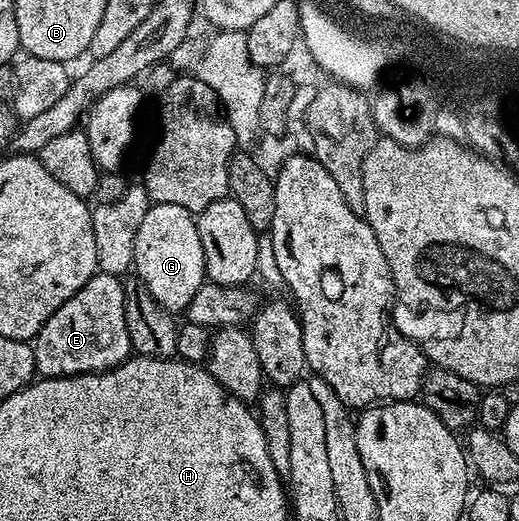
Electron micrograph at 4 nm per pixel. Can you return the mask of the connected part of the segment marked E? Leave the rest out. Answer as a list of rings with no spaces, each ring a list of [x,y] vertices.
[[[97,273],[42,325],[32,343],[32,352],[37,372],[45,379],[57,379],[63,375],[89,375],[92,371],[109,371],[120,363],[125,363],[133,354],[130,333],[126,329],[126,309],[124,308],[124,285],[117,276]]]

